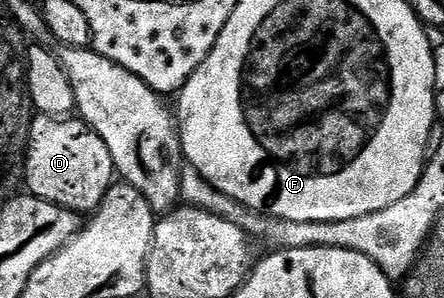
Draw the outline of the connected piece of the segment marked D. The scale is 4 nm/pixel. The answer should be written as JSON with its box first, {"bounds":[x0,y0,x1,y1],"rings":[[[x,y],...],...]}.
{"bounds":[25,115,116,215],"rings":[[[39,115],[32,120],[25,170],[25,185],[31,188],[28,189],[30,196],[80,215],[91,215],[116,181],[113,155],[109,155],[105,139],[101,139],[101,135],[97,135],[97,131],[93,131],[82,119]]]}

